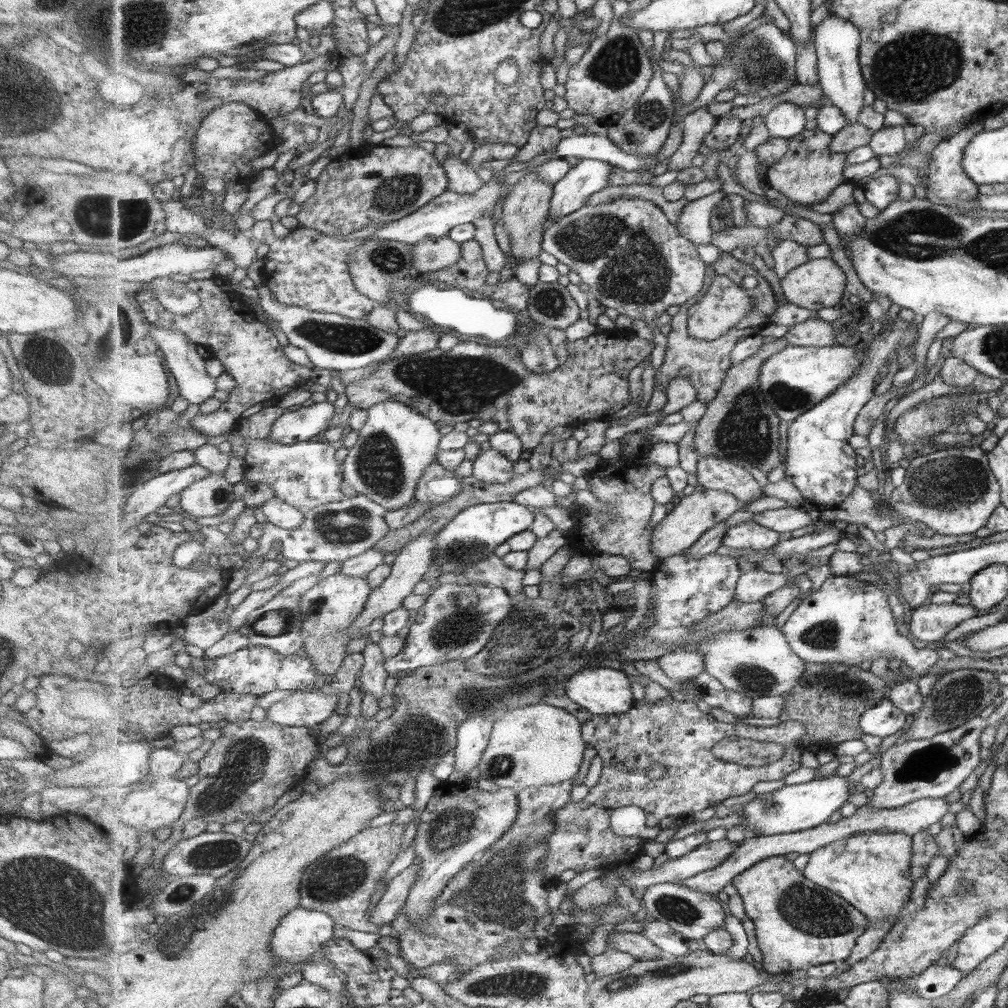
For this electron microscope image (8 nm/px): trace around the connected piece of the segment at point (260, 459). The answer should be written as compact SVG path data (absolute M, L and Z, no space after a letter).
M247 438L246 443L243 477L247 486L269 484L279 500L284 500L304 513L322 504L346 498L343 493L344 461L341 462L337 458L339 443L308 440L295 444L281 444L271 442L268 438Z

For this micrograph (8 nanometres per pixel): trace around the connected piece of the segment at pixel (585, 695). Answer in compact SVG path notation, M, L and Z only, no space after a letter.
M593 666L580 670L567 681L566 695L573 703L590 711L593 715L621 715L628 713L637 705L631 690L631 684L634 681L618 666L614 668Z

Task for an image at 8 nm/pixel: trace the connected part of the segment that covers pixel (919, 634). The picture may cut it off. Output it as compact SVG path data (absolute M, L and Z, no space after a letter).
M954 603L917 607L911 616L909 629L911 635L925 643L937 642L945 638L953 628L969 618L979 617L973 605Z

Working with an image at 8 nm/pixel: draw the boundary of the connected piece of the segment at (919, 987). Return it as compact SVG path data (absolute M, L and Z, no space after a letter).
M945 962L938 963L929 967L923 974L914 977L916 993L937 1002L939 998L944 998L956 990L963 975L964 972L961 969Z

